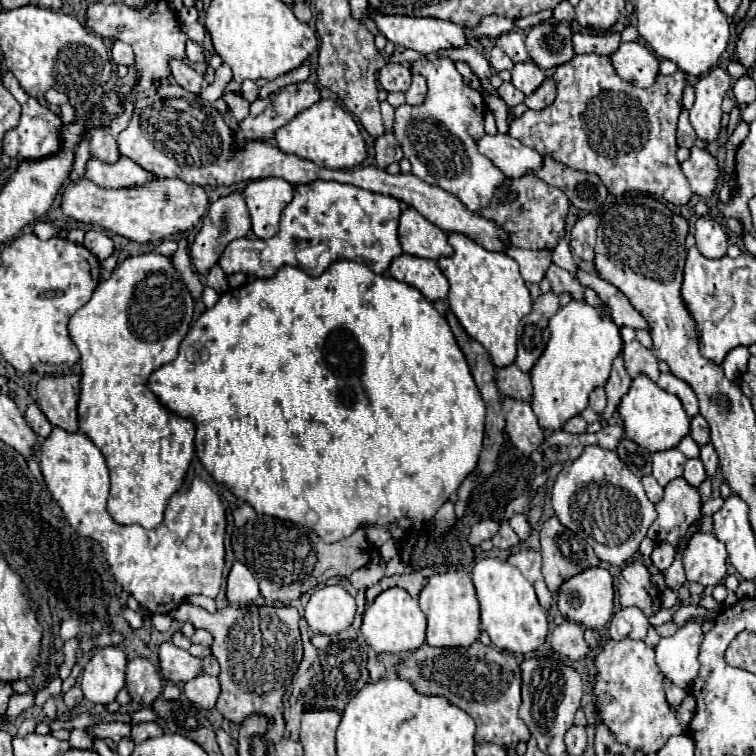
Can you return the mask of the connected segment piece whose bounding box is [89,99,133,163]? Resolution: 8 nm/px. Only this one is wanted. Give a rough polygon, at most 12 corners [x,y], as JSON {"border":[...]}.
{"border":[[133,103],[109,127],[93,131],[89,153],[103,163],[119,159],[117,137],[129,125]]}

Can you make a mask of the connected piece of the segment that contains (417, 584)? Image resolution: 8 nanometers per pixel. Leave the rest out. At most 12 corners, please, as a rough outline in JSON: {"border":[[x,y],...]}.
{"border":[[419,571],[381,579],[365,591],[367,603],[391,587],[403,587],[417,599],[425,577]]}

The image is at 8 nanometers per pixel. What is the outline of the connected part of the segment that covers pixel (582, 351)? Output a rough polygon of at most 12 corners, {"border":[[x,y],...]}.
{"border":[[605,305],[549,319],[533,411],[555,431],[587,407],[623,351]]}

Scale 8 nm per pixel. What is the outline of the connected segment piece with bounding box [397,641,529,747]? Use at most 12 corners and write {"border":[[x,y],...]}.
{"border":[[475,641],[423,643],[397,677],[477,723],[477,745],[529,739],[521,665]]}

